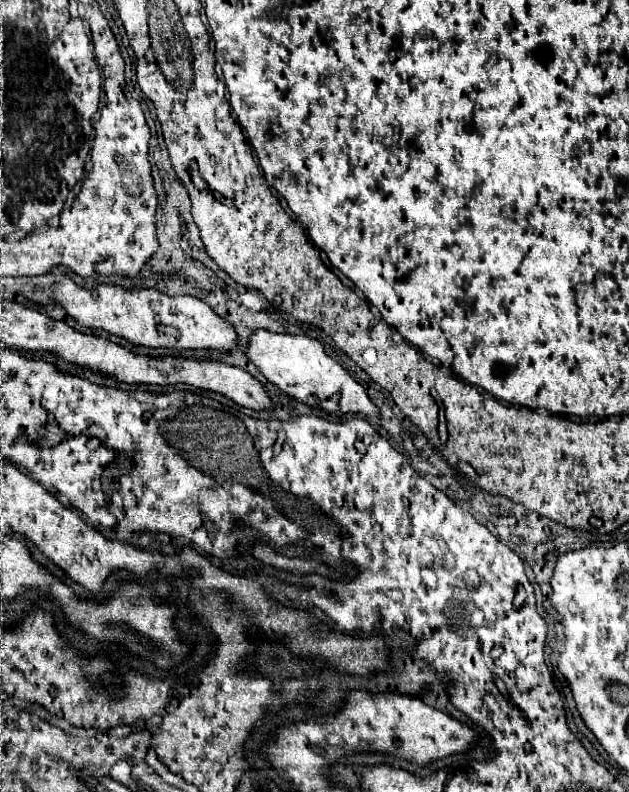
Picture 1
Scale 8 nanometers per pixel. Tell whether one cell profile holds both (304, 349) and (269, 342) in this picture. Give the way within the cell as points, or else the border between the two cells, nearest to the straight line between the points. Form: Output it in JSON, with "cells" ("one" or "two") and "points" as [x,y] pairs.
{"cells":"one","points":[[287,346]]}

